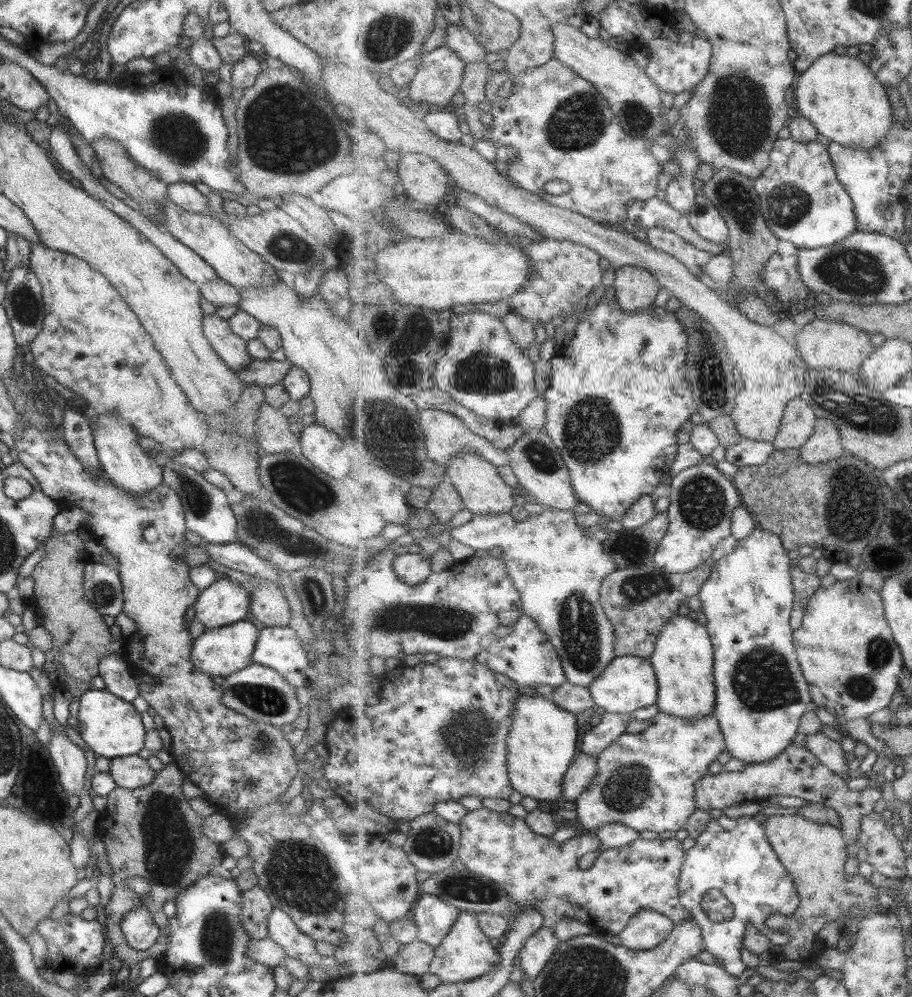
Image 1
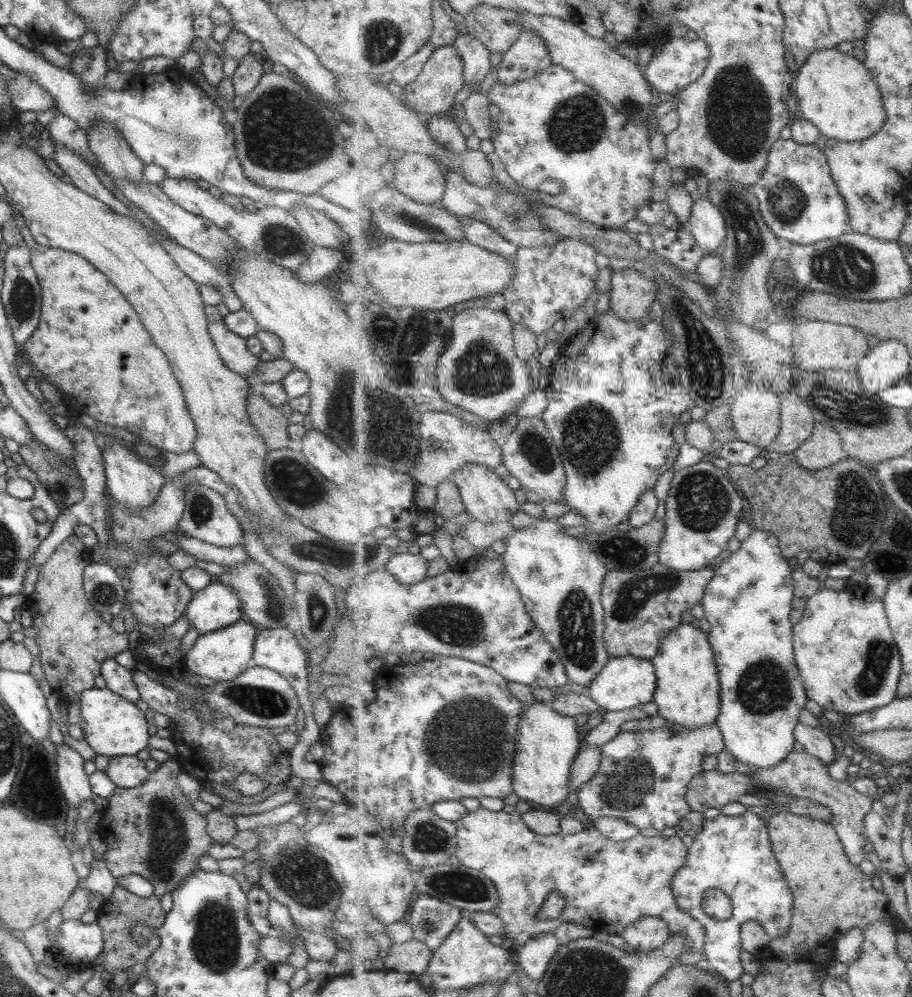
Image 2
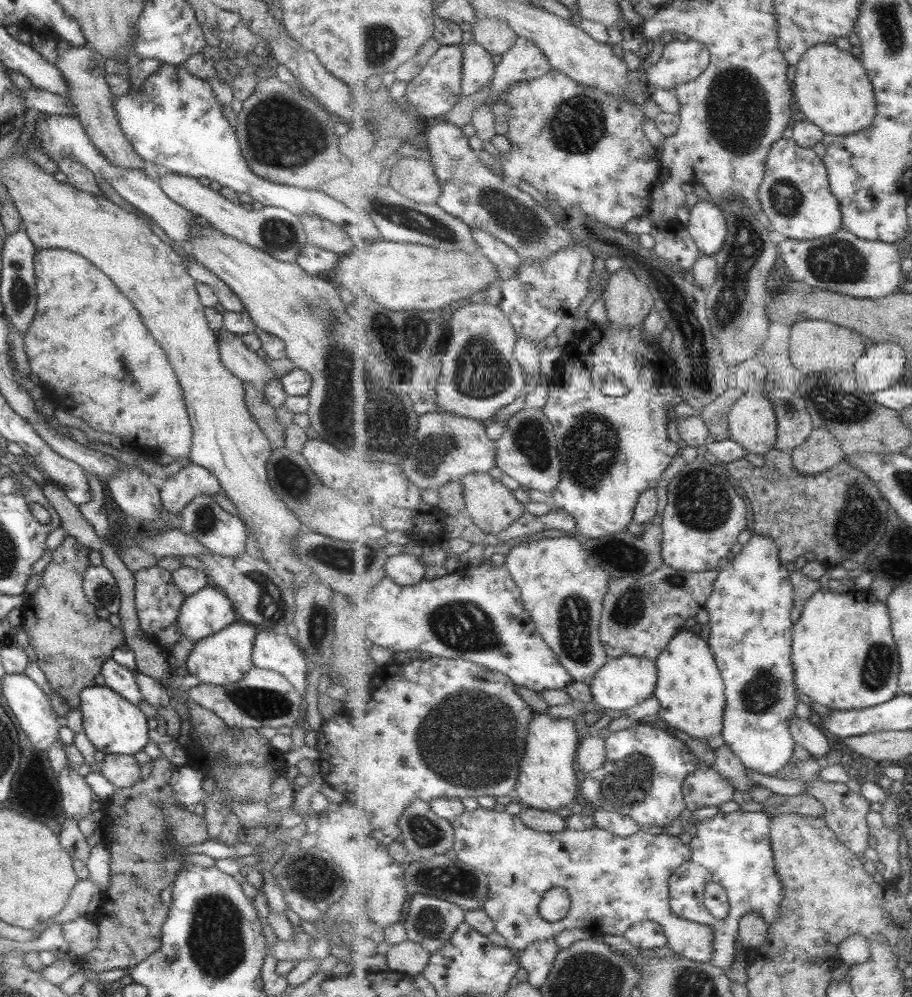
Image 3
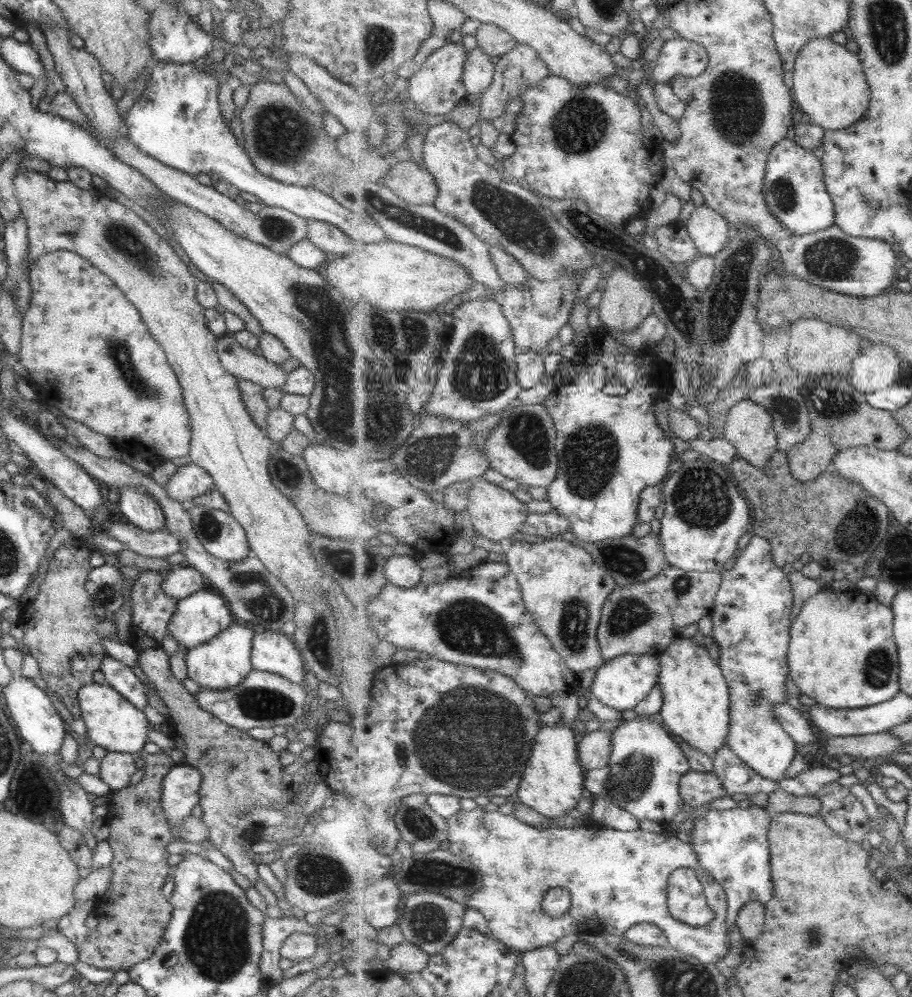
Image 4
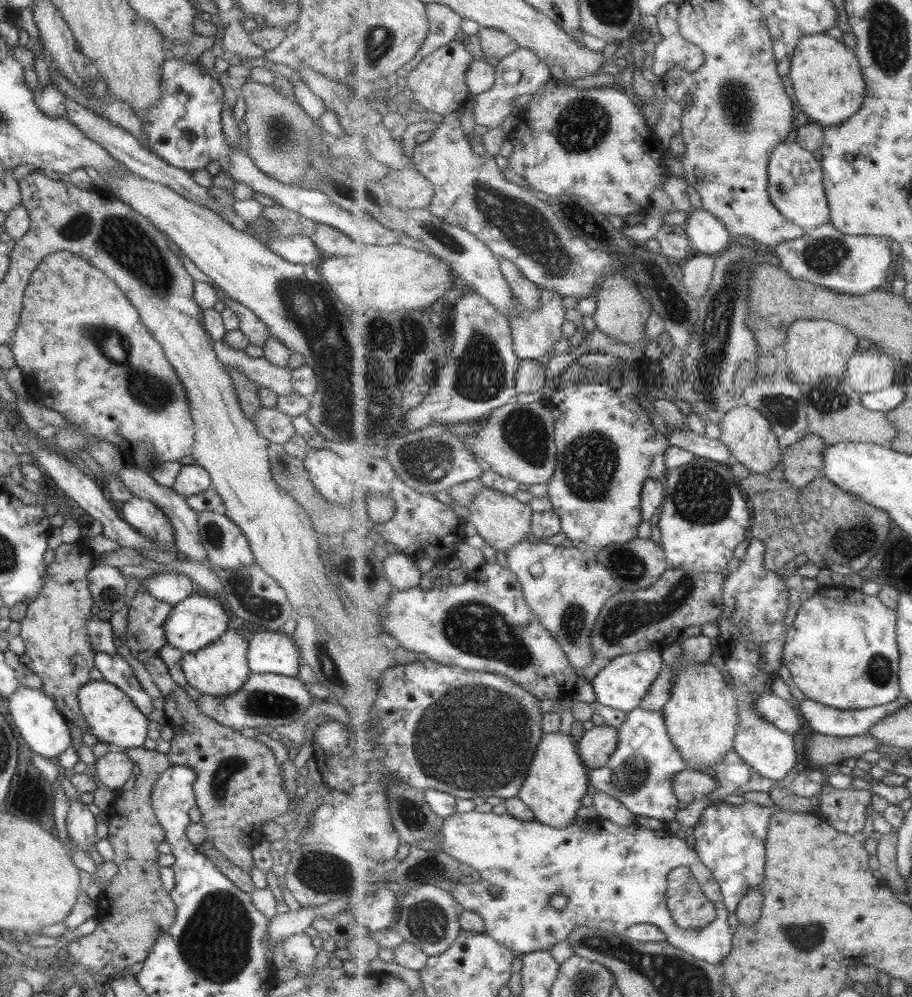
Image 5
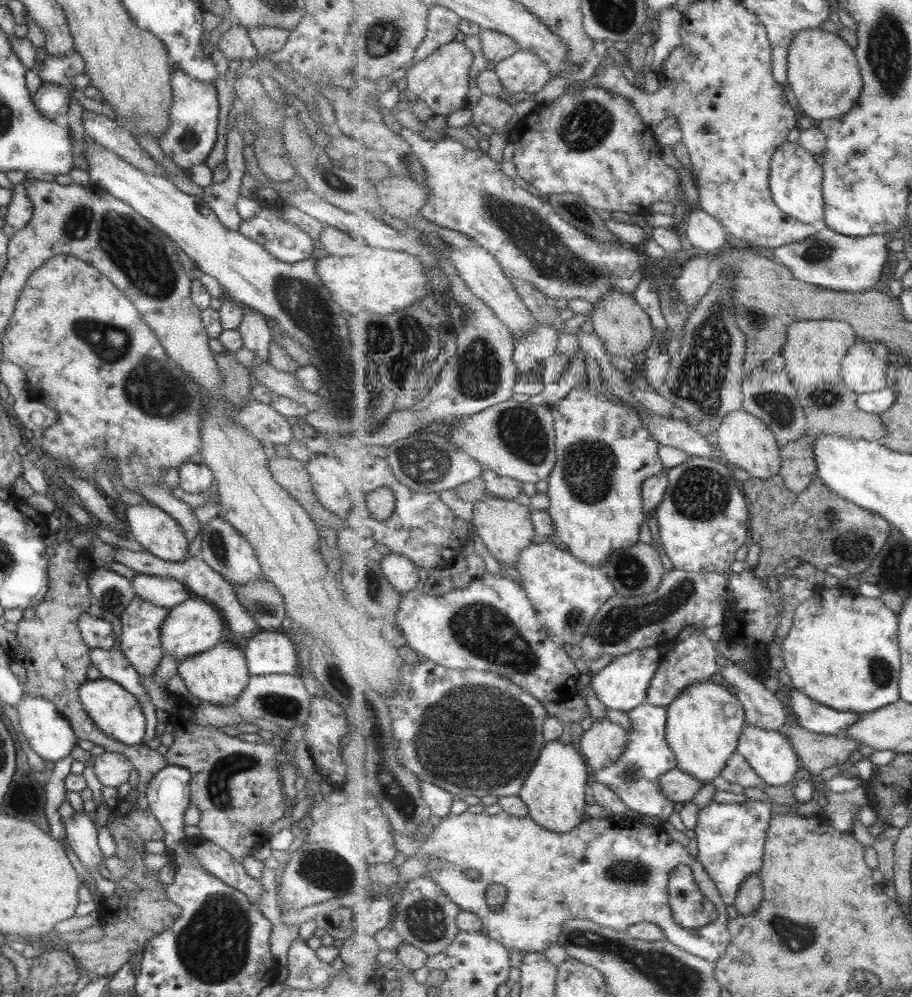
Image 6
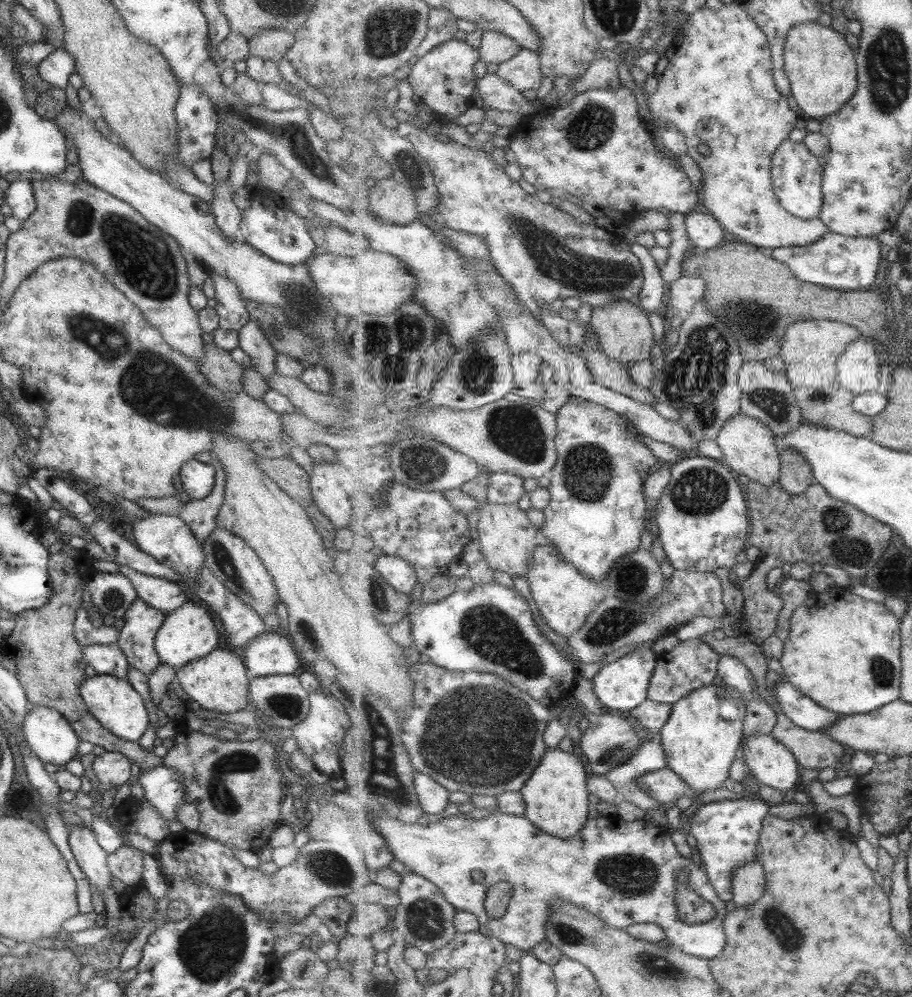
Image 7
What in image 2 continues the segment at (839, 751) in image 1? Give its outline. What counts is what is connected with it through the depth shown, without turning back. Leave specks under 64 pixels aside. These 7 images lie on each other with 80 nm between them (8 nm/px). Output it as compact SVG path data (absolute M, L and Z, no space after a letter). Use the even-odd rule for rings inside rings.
M801 723L797 724L796 742L803 746L803 750L820 758L828 766L831 766L837 758L831 738L823 732L823 729L820 730L819 726L811 727Z

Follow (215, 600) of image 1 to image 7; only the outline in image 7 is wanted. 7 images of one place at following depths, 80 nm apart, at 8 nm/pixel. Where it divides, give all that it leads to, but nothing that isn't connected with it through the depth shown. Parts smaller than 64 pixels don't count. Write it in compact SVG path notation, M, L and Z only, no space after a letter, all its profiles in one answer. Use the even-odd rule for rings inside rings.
M188 601L164 615L163 624L158 628L154 638L153 648L160 664L166 664L176 670L192 660L207 656L209 652L218 648L217 642L219 638L211 613L206 612L198 603Z

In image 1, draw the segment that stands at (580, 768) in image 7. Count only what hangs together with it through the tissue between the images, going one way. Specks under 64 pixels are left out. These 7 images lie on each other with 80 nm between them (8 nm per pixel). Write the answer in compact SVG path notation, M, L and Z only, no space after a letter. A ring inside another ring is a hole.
M523 691L512 712L512 732L507 737L508 771L512 787L522 796L555 802L564 794L564 778L577 756L577 717L549 697Z

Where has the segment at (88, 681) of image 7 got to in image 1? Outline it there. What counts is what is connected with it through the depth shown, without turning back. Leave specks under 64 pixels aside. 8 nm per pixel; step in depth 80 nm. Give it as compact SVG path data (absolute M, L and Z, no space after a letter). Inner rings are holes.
M91 688L80 694L78 703L76 731L95 756L103 756L108 759L131 756L144 748L143 741L146 731L141 724L140 712L134 709L131 703L117 698L105 689Z

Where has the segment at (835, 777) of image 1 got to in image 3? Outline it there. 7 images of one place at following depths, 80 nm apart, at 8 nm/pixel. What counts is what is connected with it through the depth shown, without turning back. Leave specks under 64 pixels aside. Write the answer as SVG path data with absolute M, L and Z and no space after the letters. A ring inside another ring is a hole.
M810 756L798 765L789 763L784 770L774 775L782 779L803 779L804 783L808 786L808 793L824 804L826 813L823 818L826 820L826 823L853 852L863 857L867 846L869 846L869 838L871 838L872 835L868 823L868 814L871 812L869 801L861 797L861 795L851 792L848 784L833 783L821 779L820 774L823 766L824 764L821 760ZM713 768L697 769L684 780L684 801L689 810L721 806L733 800L736 788Z

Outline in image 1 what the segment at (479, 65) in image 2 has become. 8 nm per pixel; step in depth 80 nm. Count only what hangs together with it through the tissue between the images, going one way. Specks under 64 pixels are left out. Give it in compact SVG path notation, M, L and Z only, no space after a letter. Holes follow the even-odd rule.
M449 22L447 24L447 32L443 38L443 44L457 52L457 55L466 64L479 63L483 59L490 60L492 58L485 48L477 42L474 34L463 24L454 26Z

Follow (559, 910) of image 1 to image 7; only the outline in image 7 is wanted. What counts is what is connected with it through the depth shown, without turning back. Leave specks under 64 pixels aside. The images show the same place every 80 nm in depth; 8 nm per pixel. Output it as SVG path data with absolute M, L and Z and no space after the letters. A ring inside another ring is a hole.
M332 790L327 801L333 803L335 812L342 827L353 829L357 822L371 822L376 825L394 854L396 860L405 864L407 870L420 874L436 884L445 895L445 898L459 911L469 911L478 916L484 930L492 936L499 937L505 944L524 952L531 952L537 944L547 942L548 915L546 909L559 899L571 901L573 904L601 917L607 924L615 928L625 929L637 923L655 923L661 925L667 933L670 943L681 948L685 953L712 961L724 952L727 946L727 934L724 929L724 920L728 915L728 904L716 891L714 884L708 877L706 869L701 869L691 859L683 858L675 848L665 829L651 825L643 819L625 821L615 816L598 816L589 819L584 830L572 838L557 838L541 830L525 815L515 816L501 811L492 812L489 816L475 820L465 815L440 817L434 823L407 824L391 816L386 816L378 808L364 801L347 799L341 791ZM480 870L485 874L482 883L475 882L471 872ZM688 870L690 886L705 900L712 902L717 909L717 916L709 922L689 924L681 919L676 904L678 874ZM497 882L509 882L513 886L513 895L508 904L506 915L493 918L485 912L483 904L487 898L487 890Z

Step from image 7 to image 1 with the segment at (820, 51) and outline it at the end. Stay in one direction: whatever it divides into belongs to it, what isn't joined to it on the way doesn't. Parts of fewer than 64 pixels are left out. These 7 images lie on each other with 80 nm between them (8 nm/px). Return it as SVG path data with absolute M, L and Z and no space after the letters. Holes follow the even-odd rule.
M825 54L798 74L794 90L798 114L811 121L829 141L846 147L872 149L886 139L895 124L885 85L859 58Z

